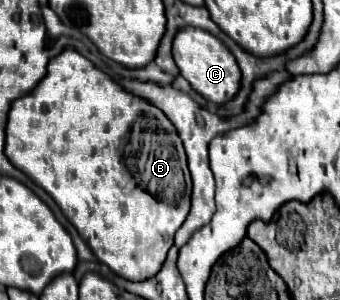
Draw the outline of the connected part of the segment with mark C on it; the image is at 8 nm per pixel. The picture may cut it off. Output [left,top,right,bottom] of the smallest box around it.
[172,28,240,106]

